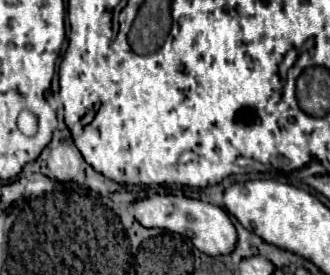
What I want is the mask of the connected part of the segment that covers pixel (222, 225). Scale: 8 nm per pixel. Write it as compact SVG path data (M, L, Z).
M154 194L154 196L134 200L132 208L134 208L136 222L142 224L144 228L164 228L170 232L184 234L204 254L210 254L210 256L228 254L228 252L232 252L232 248L236 244L236 228L234 228L232 220L228 218L228 214L222 208L218 208L214 204L186 198L182 194L176 194L176 196L174 194Z

